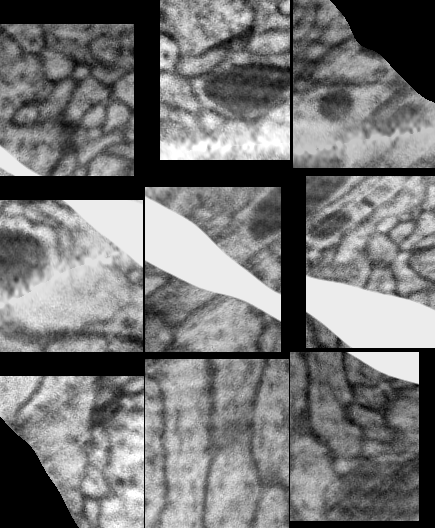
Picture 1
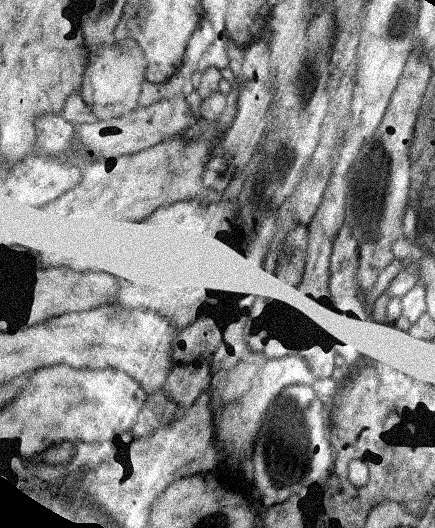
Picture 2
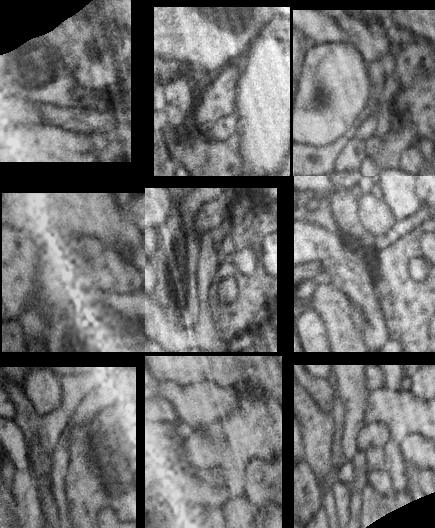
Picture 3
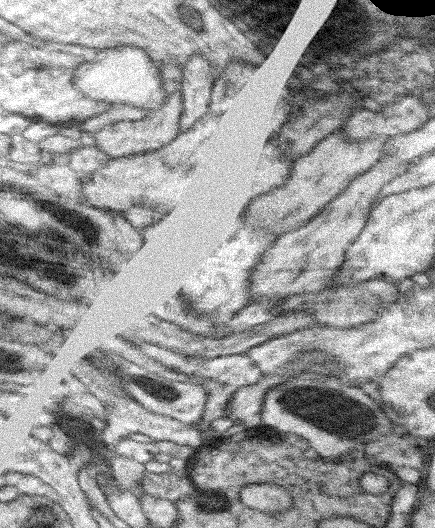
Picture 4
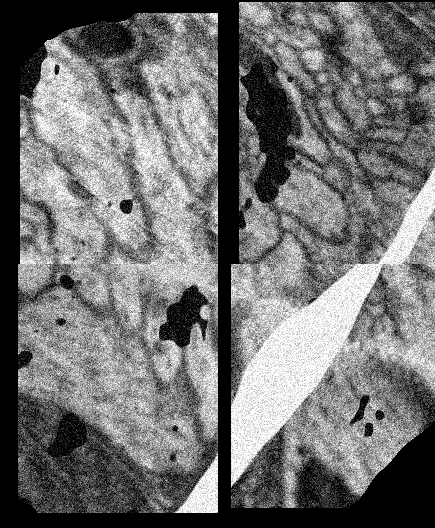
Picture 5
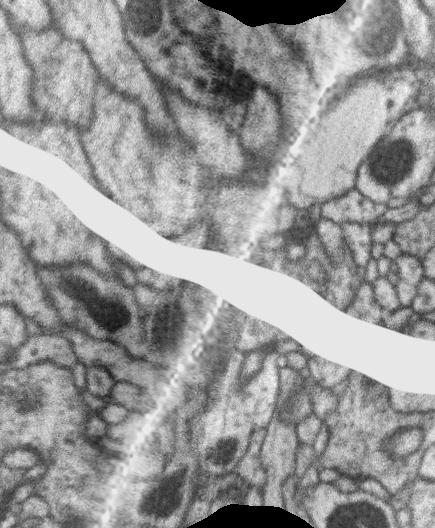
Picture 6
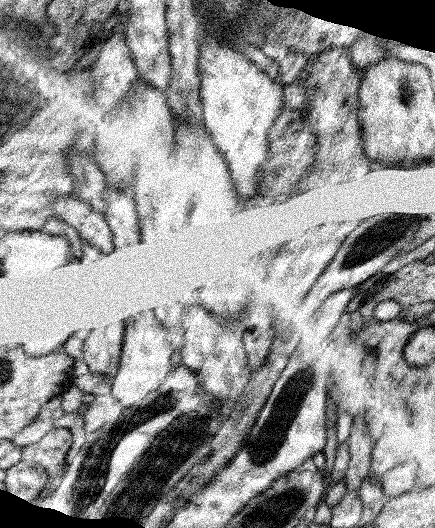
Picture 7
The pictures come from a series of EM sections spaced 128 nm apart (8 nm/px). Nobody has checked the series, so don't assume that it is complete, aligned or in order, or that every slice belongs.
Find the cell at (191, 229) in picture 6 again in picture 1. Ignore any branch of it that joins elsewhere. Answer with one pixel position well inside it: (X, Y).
(268, 266)

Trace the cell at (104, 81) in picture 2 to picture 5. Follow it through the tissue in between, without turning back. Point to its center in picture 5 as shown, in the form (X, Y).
(30, 273)

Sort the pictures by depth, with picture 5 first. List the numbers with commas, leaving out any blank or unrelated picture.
5, 7, 4, 2, 1, 6, 3

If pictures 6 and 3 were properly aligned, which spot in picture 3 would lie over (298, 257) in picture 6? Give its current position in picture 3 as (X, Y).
(255, 255)

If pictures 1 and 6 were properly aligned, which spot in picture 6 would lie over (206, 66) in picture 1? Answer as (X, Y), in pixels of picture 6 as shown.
(332, 399)

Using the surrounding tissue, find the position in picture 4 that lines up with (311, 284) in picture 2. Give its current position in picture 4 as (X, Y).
(198, 382)

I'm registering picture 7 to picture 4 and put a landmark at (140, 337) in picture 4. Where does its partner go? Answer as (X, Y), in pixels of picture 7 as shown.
(237, 397)

